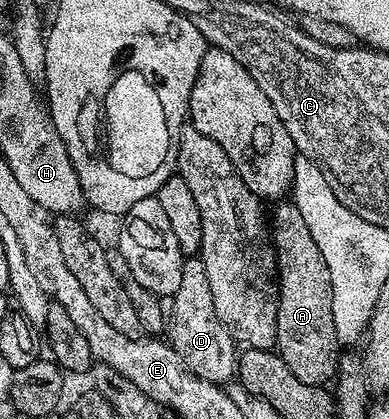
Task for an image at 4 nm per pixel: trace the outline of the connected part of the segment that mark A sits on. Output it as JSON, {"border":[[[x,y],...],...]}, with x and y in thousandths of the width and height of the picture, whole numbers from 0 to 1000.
{"border":[[[720,480],[702,494],[710,496],[694,504],[694,578],[710,599],[710,656],[725,687],[707,835],[766,909],[830,924],[866,902],[879,854],[879,821],[859,785],[848,642],[838,642],[828,594],[807,578],[761,482]]]}

